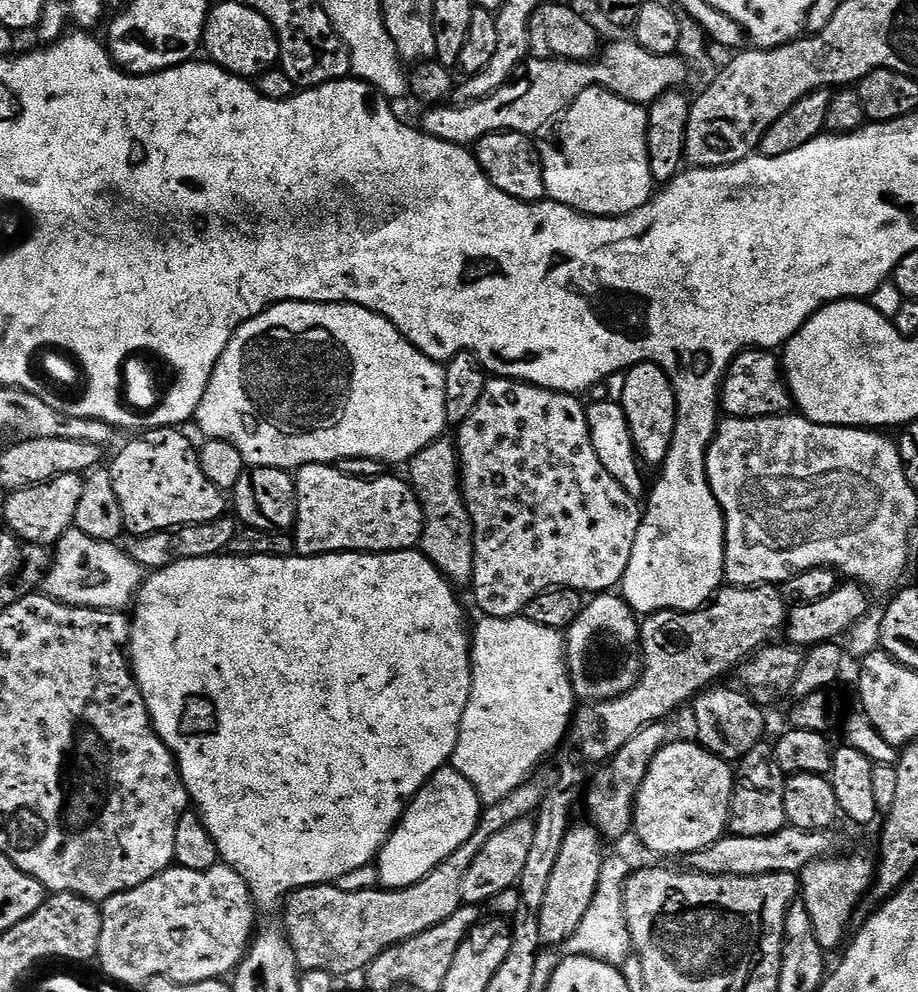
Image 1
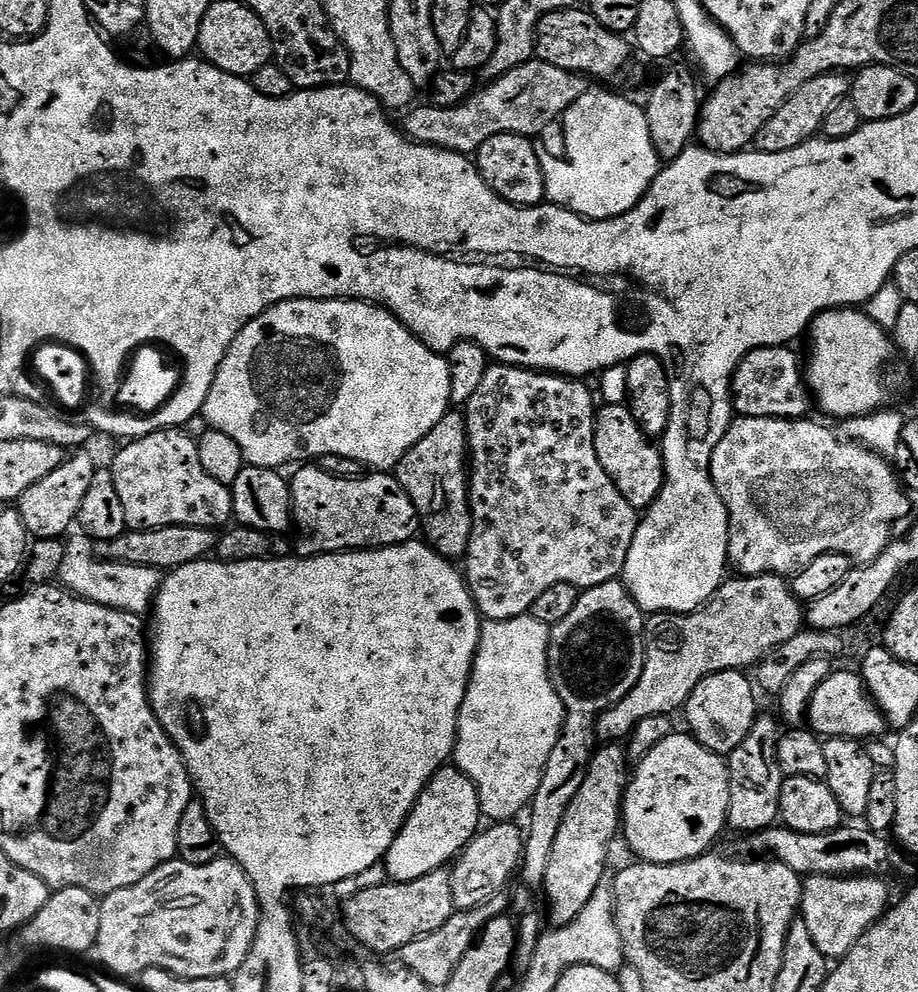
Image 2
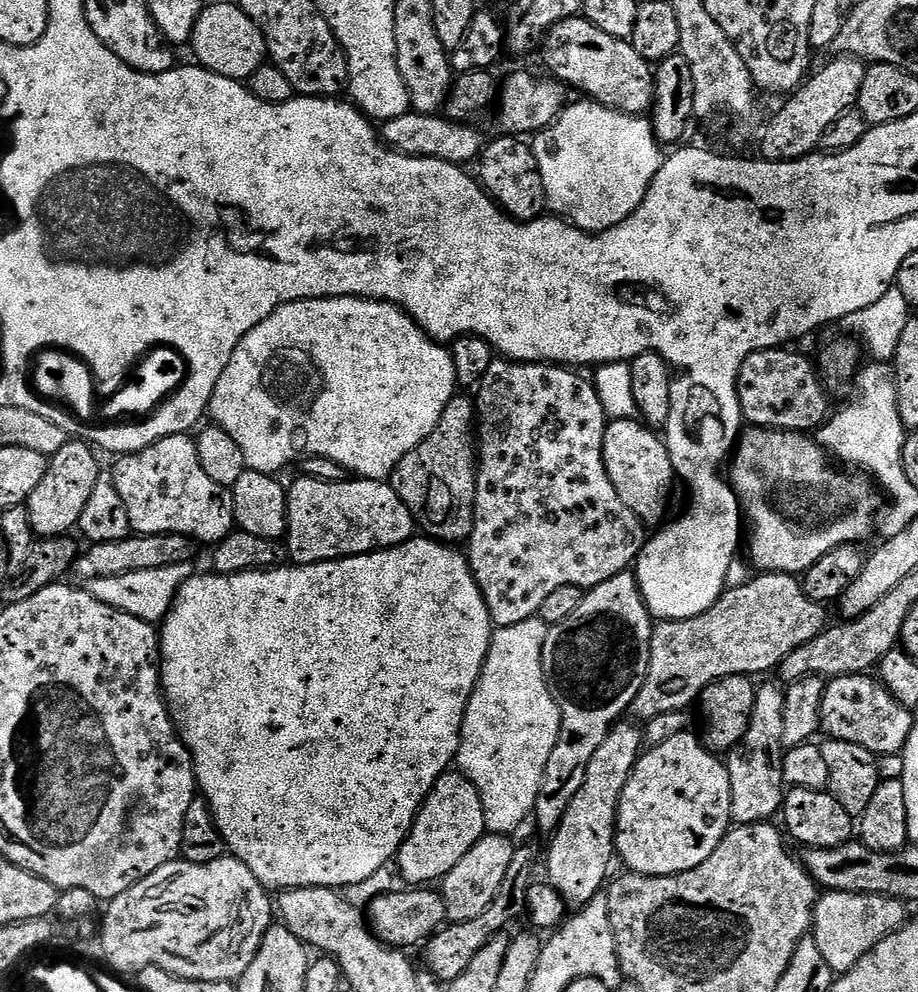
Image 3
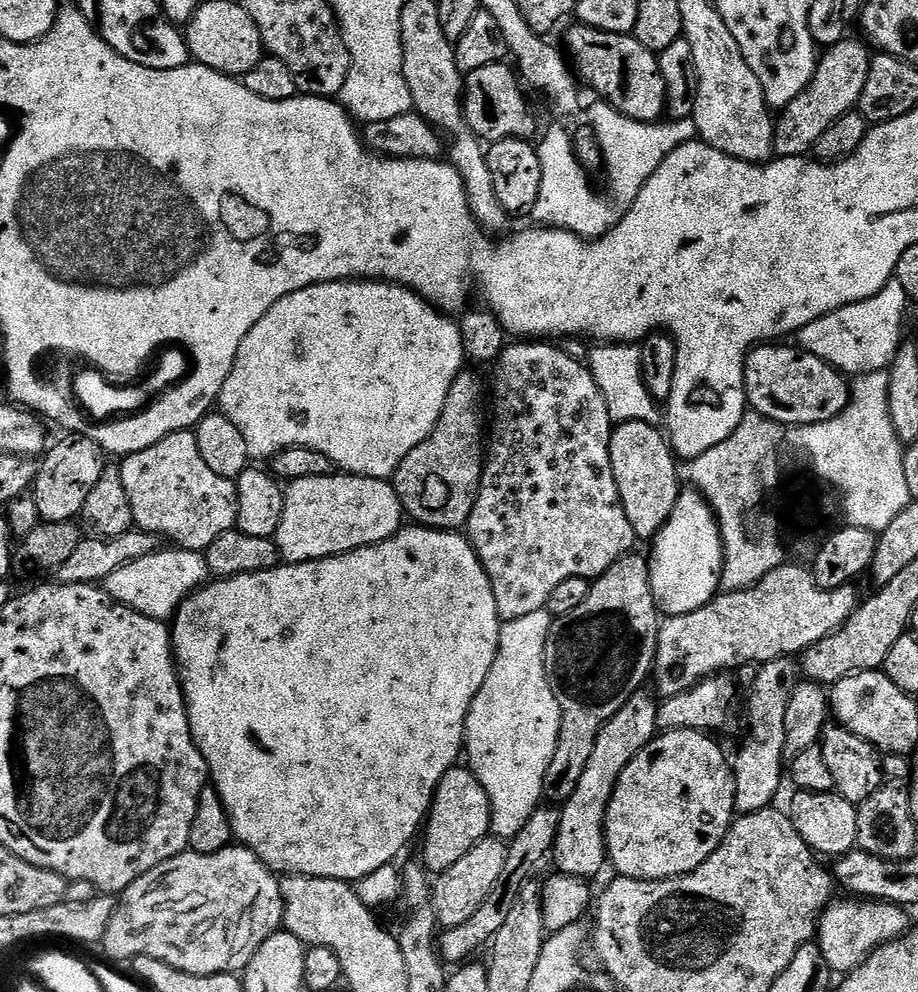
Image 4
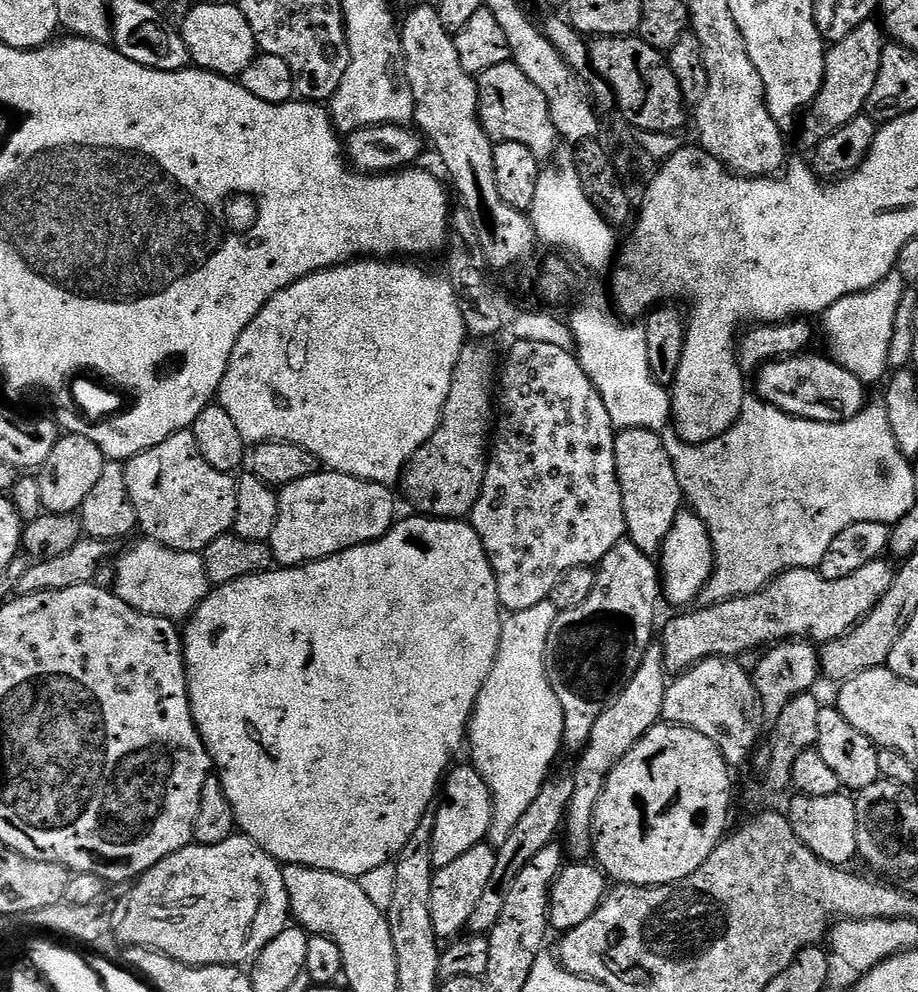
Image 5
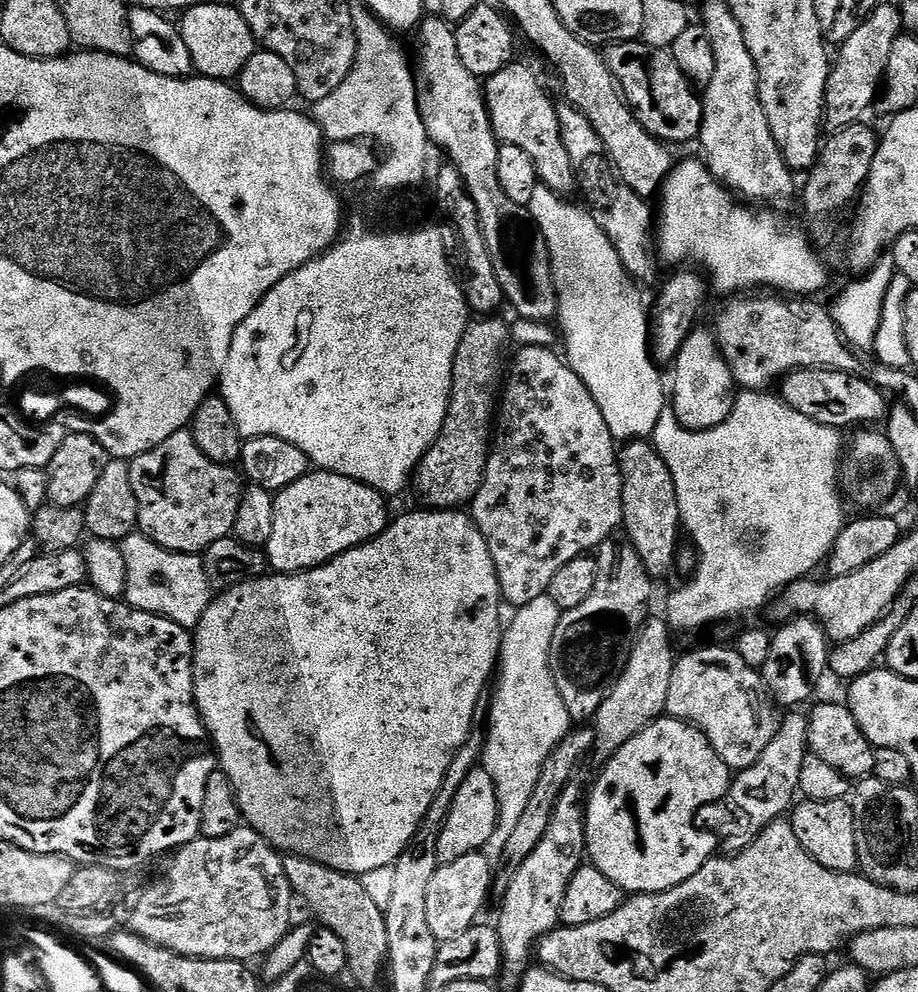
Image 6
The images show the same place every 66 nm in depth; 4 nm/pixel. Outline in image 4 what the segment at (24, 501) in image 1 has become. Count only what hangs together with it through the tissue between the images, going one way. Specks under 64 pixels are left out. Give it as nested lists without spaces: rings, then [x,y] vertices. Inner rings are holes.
[[[64,434],[61,437],[57,444],[55,441],[45,451],[39,461],[36,482],[30,492],[36,499],[38,514],[45,524],[75,521],[82,506],[86,506],[86,497],[90,495],[90,490],[94,490],[98,478],[102,478],[102,470],[106,466],[106,453],[91,435]]]

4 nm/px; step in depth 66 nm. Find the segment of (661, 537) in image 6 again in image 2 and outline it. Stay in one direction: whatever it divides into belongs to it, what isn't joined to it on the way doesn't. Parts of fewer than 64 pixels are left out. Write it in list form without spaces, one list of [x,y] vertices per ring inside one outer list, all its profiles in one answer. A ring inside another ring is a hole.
[[[627,403],[604,404],[596,413],[596,425],[594,426],[594,450],[598,450],[598,462],[602,462],[602,470],[610,474],[610,482],[618,486],[622,498],[630,502],[630,506],[637,510],[647,510],[660,496],[664,488],[664,453],[659,447],[656,448],[653,441],[638,426],[632,409]]]

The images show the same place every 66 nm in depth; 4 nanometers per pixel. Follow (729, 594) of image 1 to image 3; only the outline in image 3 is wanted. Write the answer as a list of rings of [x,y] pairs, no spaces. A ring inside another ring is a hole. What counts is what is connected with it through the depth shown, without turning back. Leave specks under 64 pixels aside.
[[[766,572],[756,574],[756,577],[749,579],[743,584],[737,584],[729,587],[718,598],[718,602],[714,602],[714,606],[710,610],[706,610],[702,614],[698,614],[694,618],[686,618],[685,620],[662,620],[653,627],[652,630],[652,649],[650,650],[650,666],[646,670],[646,678],[642,682],[642,690],[638,690],[638,698],[634,698],[631,711],[637,712],[641,716],[641,721],[647,722],[654,719],[658,714],[666,714],[667,712],[678,712],[687,709],[687,704],[694,705],[701,699],[704,688],[710,686],[716,680],[724,679],[730,675],[749,675],[754,672],[768,672],[779,669],[780,663],[786,656],[796,648],[804,645],[806,642],[814,639],[816,635],[821,633],[827,627],[828,621],[824,618],[823,603],[817,603],[808,596],[804,589],[803,583],[795,575],[786,572]]]

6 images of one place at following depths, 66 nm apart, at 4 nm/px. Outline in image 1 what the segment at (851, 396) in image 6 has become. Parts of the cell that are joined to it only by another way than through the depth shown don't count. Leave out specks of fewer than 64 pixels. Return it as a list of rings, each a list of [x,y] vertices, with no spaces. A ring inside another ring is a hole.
[[[750,348],[739,352],[728,367],[720,384],[720,407],[728,418],[766,418],[783,416],[793,407],[793,398],[782,367],[782,360],[775,351]]]

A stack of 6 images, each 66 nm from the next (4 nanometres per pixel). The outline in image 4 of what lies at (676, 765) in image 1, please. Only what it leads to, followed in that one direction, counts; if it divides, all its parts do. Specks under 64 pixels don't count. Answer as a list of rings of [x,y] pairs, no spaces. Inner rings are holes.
[[[687,727],[664,730],[655,739],[649,741],[639,754],[622,770],[621,776],[617,779],[617,785],[614,786],[609,806],[605,810],[604,824],[607,859],[610,861],[611,866],[613,864],[617,868],[615,871],[619,875],[638,878],[639,880],[669,880],[671,876],[681,876],[687,872],[694,871],[698,866],[702,866],[702,862],[706,862],[706,858],[710,858],[710,854],[714,854],[716,847],[723,842],[736,812],[734,778],[732,777],[732,766],[729,757],[724,757],[723,750],[712,740],[715,739],[709,733],[697,732],[695,728]]]

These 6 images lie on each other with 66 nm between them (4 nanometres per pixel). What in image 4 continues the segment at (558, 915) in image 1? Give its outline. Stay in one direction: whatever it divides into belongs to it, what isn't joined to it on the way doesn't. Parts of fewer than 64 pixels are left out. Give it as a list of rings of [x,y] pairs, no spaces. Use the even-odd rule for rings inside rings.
[[[643,688],[631,696],[625,706],[599,731],[574,793],[561,805],[559,830],[552,851],[552,862],[555,862],[555,869],[559,872],[590,880],[604,864],[606,866],[608,859],[604,836],[605,810],[609,806],[614,786],[617,785],[617,779],[625,766],[649,741],[655,739],[658,732],[656,724],[659,705],[647,692],[648,690]]]

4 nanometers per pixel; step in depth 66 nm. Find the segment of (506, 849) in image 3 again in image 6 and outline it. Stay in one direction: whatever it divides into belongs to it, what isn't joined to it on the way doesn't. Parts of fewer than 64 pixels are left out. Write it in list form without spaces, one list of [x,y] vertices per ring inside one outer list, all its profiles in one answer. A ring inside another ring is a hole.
[[[483,851],[462,854],[462,858],[458,858],[454,862],[441,864],[439,870],[434,874],[434,878],[430,881],[426,893],[426,915],[434,938],[442,941],[454,938],[457,934],[466,934],[466,930],[470,930],[481,919],[480,911],[483,910],[484,903],[488,900],[488,890],[490,892],[493,886],[494,864],[484,855]]]

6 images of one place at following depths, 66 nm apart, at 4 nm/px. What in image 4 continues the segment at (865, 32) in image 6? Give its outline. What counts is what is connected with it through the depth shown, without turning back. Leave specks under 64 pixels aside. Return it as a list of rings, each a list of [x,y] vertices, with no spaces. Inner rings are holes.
[[[852,39],[839,40],[825,51],[828,52],[825,56],[823,53],[817,59],[816,73],[806,90],[802,90],[802,94],[798,94],[798,98],[794,98],[794,102],[787,104],[775,117],[772,151],[777,157],[807,157],[815,149],[818,138],[822,138],[822,134],[826,134],[826,130],[842,118],[842,114],[853,111],[859,105],[866,77],[870,75],[873,53],[863,39]]]

